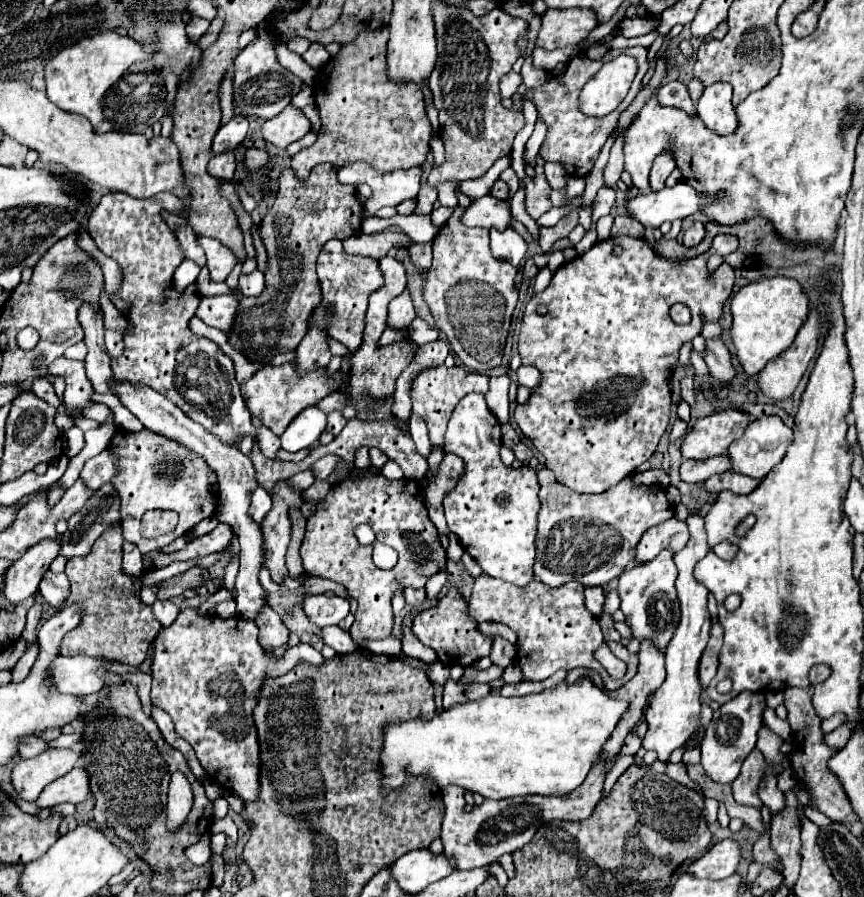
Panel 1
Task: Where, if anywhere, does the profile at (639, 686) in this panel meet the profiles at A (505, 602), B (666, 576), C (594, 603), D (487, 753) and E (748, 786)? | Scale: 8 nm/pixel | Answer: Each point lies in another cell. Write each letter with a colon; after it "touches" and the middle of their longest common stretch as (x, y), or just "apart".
A: touches (630, 679)
B: touches (653, 643)
C: apart
D: touches (619, 721)
E: apart

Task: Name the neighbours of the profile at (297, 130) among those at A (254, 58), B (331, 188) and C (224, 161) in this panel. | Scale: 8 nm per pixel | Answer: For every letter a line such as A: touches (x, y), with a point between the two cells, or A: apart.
A: touches (278, 113)
B: apart
C: apart

